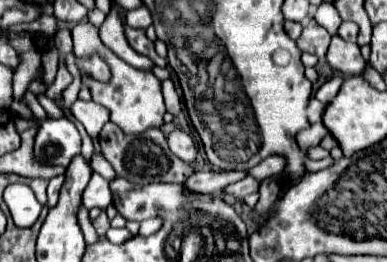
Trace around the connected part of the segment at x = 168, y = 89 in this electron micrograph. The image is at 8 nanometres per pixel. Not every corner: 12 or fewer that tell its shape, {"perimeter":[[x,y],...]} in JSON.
{"perimeter":[[162,80],[168,112],[176,116],[182,110],[172,80]]}

